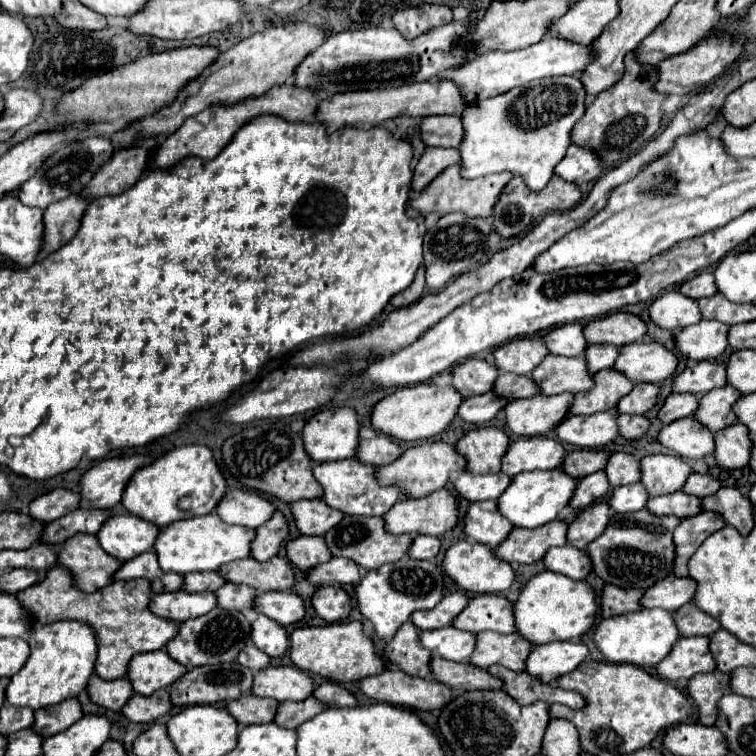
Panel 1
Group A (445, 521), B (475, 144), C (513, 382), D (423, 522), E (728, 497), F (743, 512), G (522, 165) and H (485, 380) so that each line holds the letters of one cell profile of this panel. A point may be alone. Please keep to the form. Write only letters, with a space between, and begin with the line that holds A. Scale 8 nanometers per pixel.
A D
B G
C
E F
H

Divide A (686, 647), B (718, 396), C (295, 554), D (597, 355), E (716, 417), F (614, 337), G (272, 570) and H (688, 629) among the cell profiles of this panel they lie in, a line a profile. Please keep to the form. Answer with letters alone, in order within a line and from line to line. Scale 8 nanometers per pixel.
A
B E
C
D
F
G
H

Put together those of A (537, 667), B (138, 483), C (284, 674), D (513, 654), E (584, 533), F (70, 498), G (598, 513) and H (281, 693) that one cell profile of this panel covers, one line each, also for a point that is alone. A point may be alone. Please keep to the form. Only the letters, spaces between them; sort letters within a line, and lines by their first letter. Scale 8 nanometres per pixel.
A
B
C H
D
E G
F

